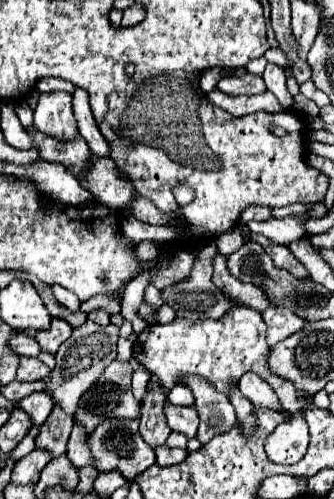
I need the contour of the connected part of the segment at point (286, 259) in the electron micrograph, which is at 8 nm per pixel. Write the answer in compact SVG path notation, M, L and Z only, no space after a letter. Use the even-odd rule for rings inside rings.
M255 234L253 240L259 242L259 244L265 248L265 252L271 256L271 260L275 262L277 268L283 268L283 270L287 270L289 274L293 274L293 276L297 276L297 278L307 278L307 276L309 276L307 270L305 270L305 268L301 266L301 262L291 254L291 250L289 250L287 246L273 244L273 242L269 242L265 236L261 236L261 234Z

